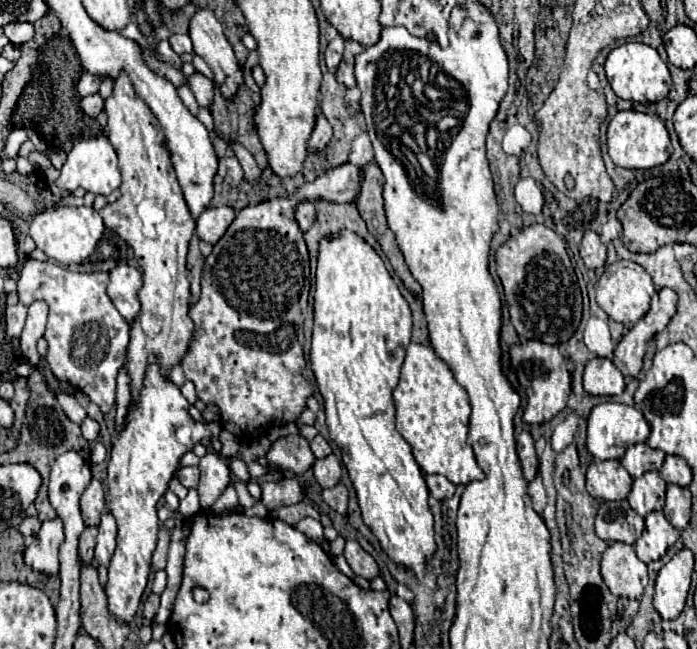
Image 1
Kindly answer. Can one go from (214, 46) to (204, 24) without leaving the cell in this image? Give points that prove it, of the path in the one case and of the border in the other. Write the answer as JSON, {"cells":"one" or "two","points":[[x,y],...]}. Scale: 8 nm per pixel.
{"cells":"one","points":[[217,45]]}

